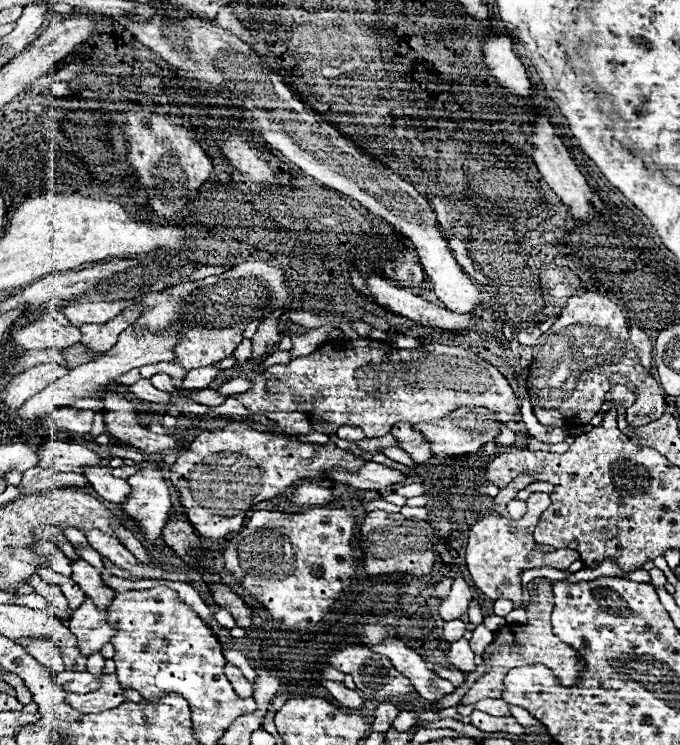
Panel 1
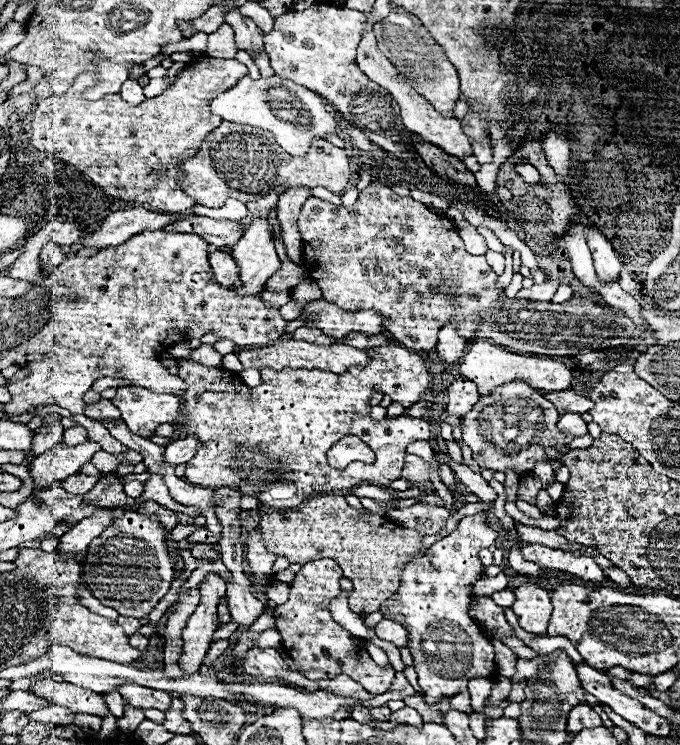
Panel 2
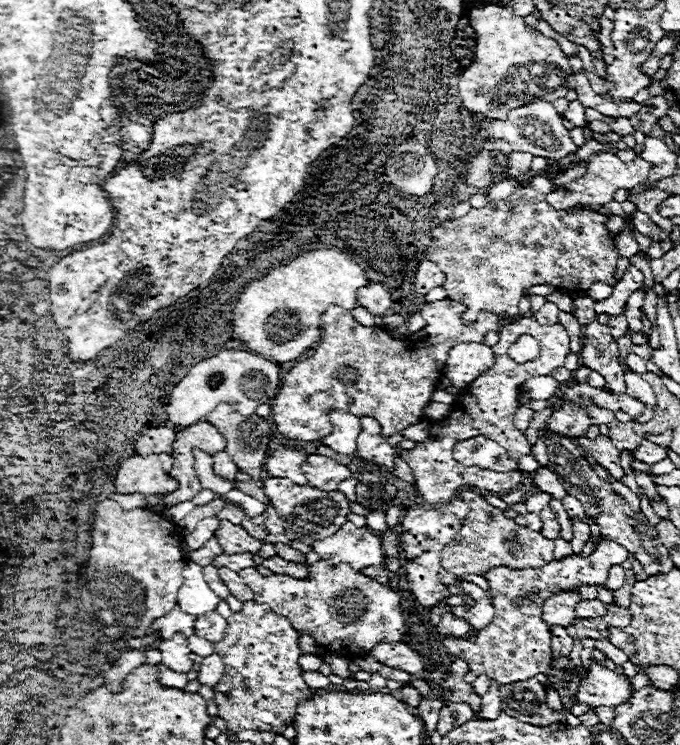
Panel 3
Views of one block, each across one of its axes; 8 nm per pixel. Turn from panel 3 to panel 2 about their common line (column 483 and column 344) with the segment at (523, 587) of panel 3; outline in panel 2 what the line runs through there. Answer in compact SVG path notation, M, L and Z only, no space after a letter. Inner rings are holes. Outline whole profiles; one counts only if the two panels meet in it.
M314 560L302 566L292 582L292 592L286 604L274 606L272 618L274 628L282 636L282 646L290 658L296 660L300 672L310 680L330 680L338 674L346 674L358 684L362 684L372 694L384 694L390 690L394 680L394 670L390 666L382 668L372 662L366 646L360 638L354 638L342 626L338 626L328 610L328 602L340 592L340 566L330 560Z

